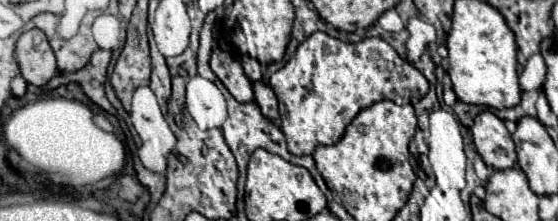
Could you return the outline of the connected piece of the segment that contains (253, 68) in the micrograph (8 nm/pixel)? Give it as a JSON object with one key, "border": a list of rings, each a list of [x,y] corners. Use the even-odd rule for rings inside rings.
{"border":[[[243,57],[241,59],[241,65],[243,65],[243,69],[245,69],[245,75],[253,81],[253,83],[257,83],[257,81],[261,81],[261,67],[259,67],[259,63],[255,61],[255,59],[251,59],[251,57]]]}

